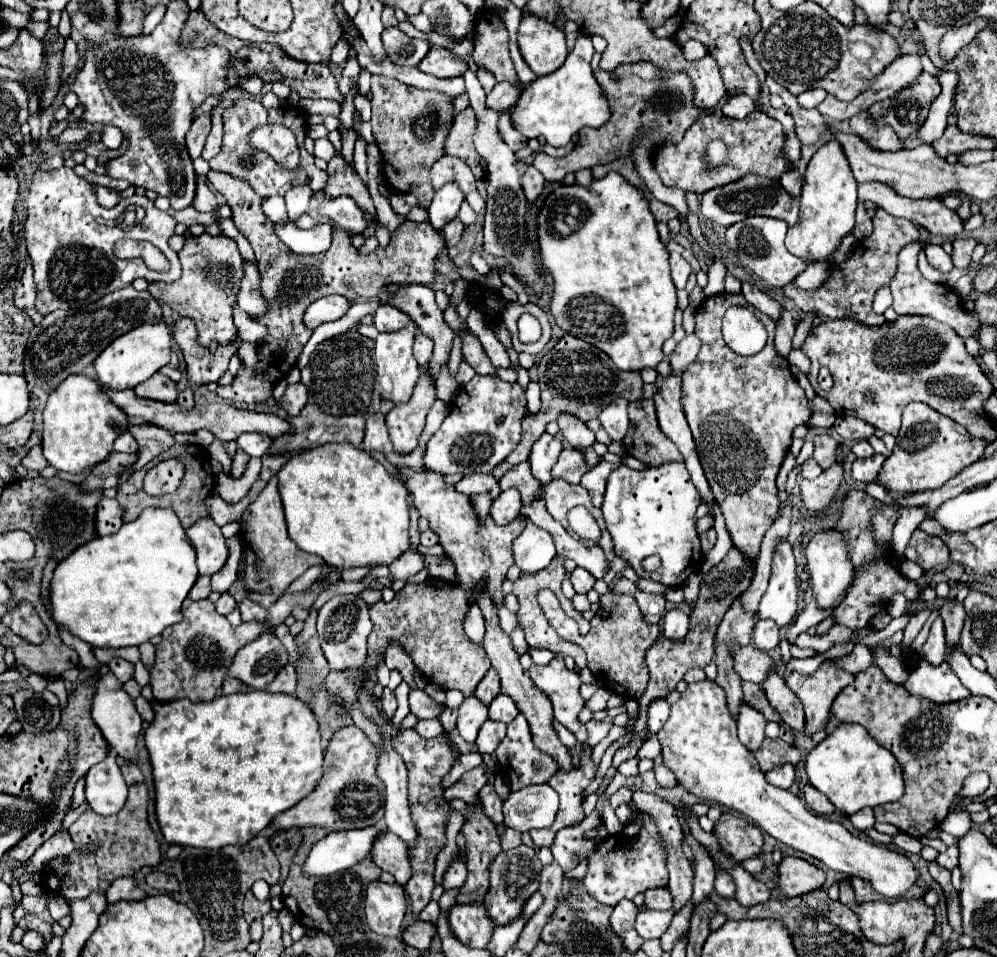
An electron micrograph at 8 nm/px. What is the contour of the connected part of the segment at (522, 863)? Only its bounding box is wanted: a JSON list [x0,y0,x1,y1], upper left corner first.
[485,845,541,927]

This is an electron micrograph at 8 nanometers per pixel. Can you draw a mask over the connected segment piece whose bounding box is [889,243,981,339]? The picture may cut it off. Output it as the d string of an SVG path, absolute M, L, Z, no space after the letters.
M911 243L909 247L905 247L899 255L899 267L897 267L897 275L893 277L891 291L893 291L893 309L899 315L921 315L921 317L933 317L949 327L953 327L963 339L973 337L975 329L981 325L979 315L977 313L969 313L963 307L961 297L947 285L943 283L931 283L927 281L919 269L917 269L917 253L921 251L919 243Z

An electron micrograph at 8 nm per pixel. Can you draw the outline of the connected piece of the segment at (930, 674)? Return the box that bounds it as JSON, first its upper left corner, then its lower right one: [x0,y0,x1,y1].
[905,653,971,703]

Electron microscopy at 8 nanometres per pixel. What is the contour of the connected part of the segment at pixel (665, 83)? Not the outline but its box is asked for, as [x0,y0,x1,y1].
[535,61,701,217]

